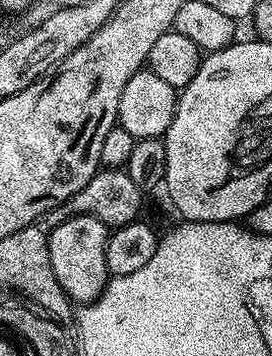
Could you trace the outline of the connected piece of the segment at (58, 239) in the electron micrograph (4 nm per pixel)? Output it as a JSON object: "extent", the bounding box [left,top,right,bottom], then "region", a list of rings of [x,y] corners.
{"extent":[49,214,109,304],"region":[[[88,214],[66,218],[49,236],[49,264],[53,264],[53,276],[61,284],[68,299],[80,298],[86,304],[105,289],[109,281],[105,264],[105,244],[109,228],[101,220]]]}

